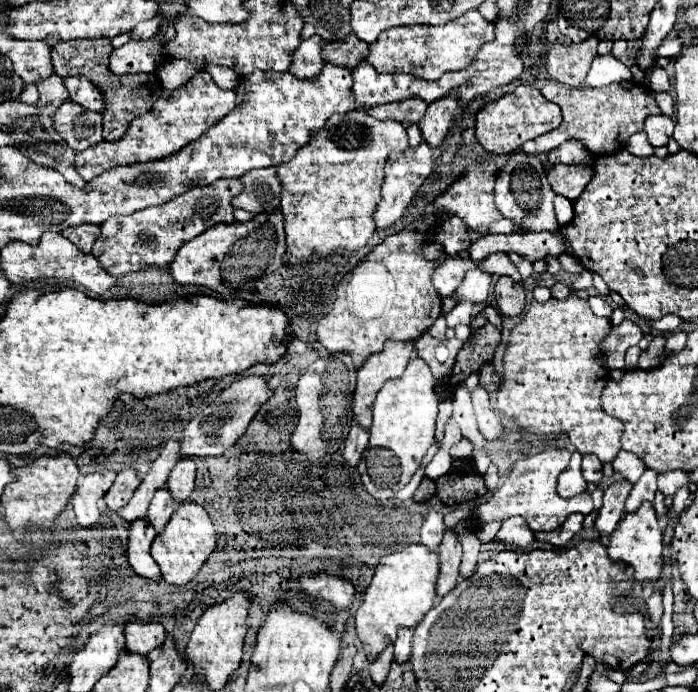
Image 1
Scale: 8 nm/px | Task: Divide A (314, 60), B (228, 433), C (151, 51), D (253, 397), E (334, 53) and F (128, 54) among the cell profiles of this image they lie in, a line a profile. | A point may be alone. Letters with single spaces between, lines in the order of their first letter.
A
B D
C F
E

